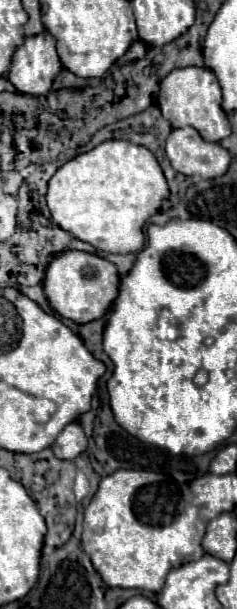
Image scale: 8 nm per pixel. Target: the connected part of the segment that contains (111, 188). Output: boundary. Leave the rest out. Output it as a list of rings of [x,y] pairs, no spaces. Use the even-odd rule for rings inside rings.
[[[106,140],[56,170],[48,182],[46,202],[52,220],[74,238],[104,252],[130,254],[144,246],[144,224],[168,196],[162,168],[148,148],[128,140]]]

